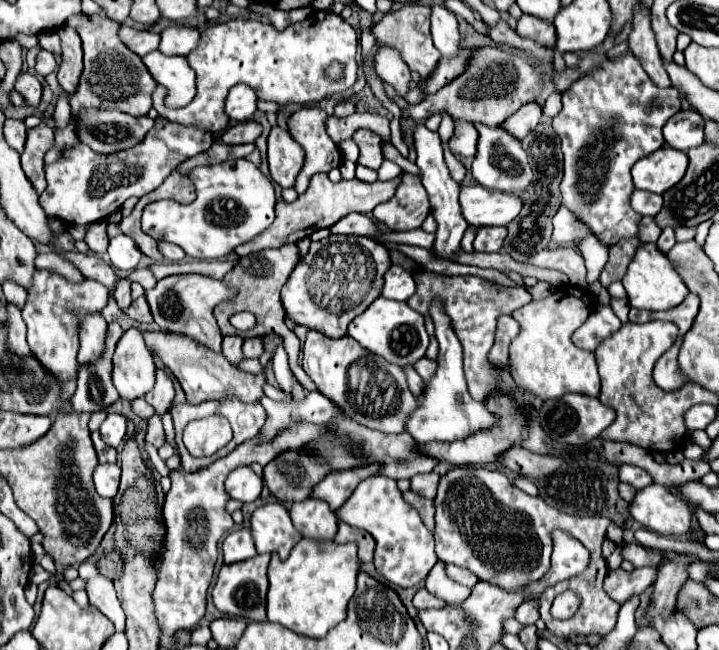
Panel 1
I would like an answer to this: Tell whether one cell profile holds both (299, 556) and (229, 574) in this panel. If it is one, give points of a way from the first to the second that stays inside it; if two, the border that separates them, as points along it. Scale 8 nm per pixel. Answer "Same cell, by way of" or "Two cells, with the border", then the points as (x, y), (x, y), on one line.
Two cells, with the border (267, 620), (266, 597), (268, 595), (268, 587), (270, 586), (270, 582), (268, 579), (268, 567), (271, 561), (271, 554)

